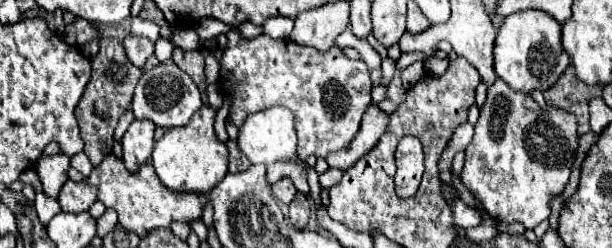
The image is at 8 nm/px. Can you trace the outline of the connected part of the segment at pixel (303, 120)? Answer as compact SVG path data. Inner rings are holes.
M235 29L227 33L227 39L221 75L223 85L233 97L229 115L237 127L241 127L243 119L251 113L283 105L295 113L299 159L305 161L309 155L325 159L329 153L345 149L351 143L359 131L361 115L371 103L373 85L363 59L347 59L337 47L319 53L319 49L297 45L289 39L271 39L267 35L243 39Z

